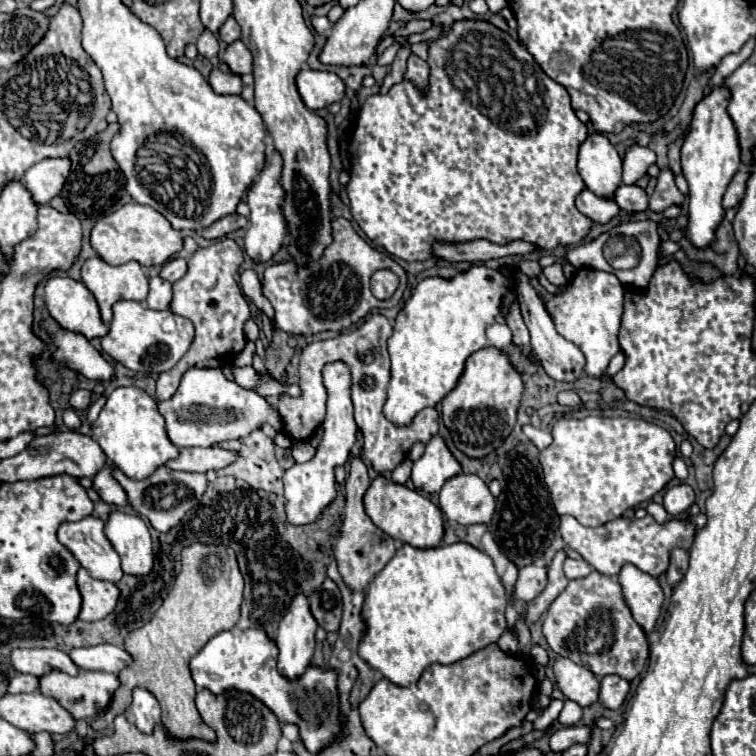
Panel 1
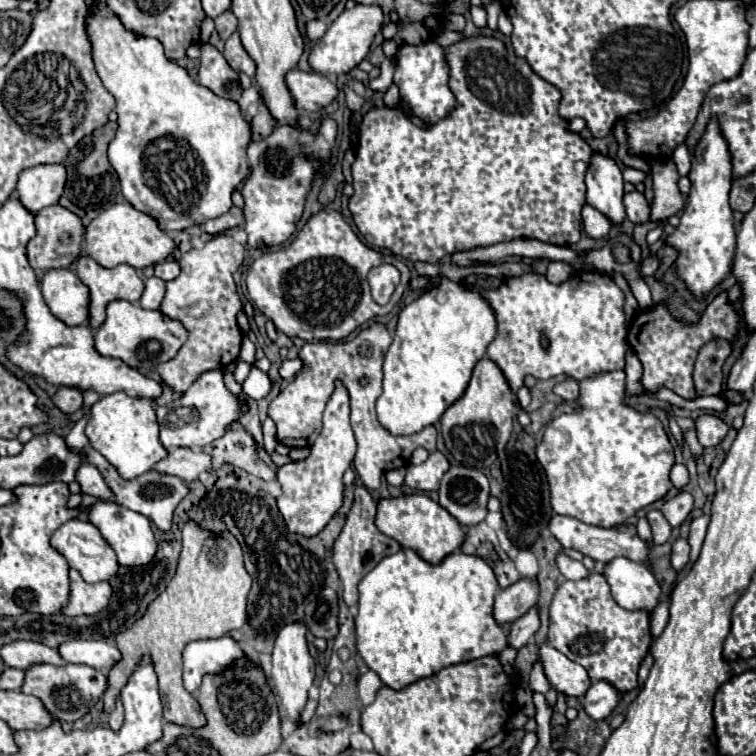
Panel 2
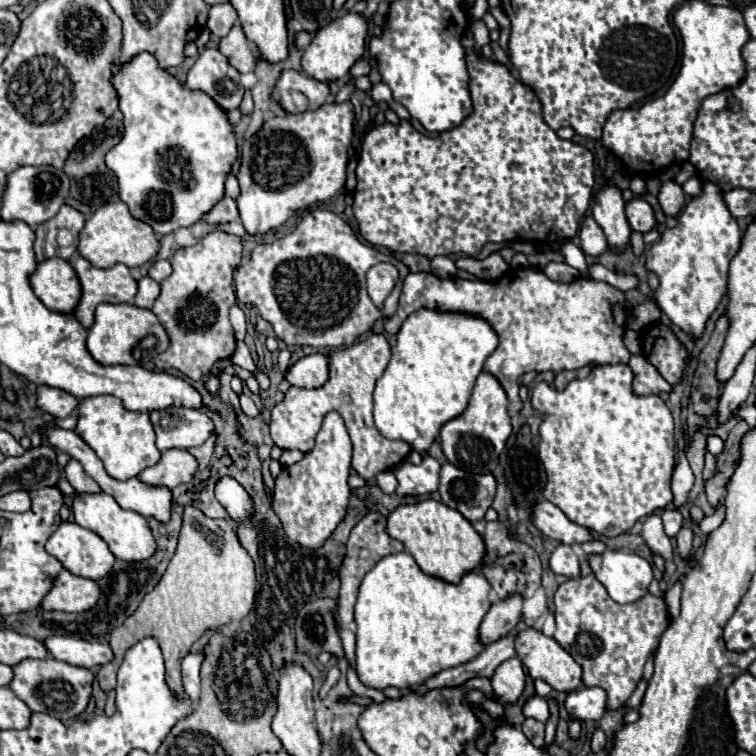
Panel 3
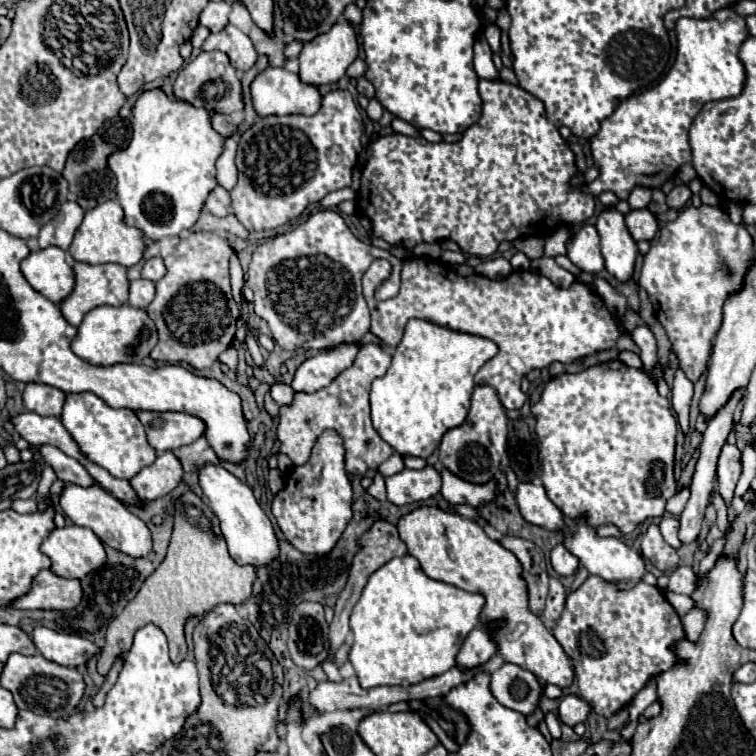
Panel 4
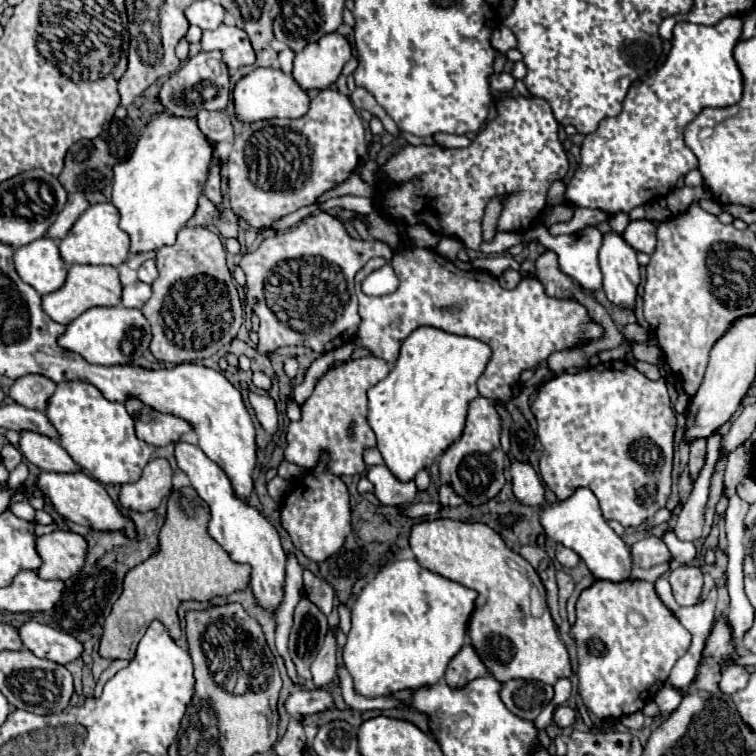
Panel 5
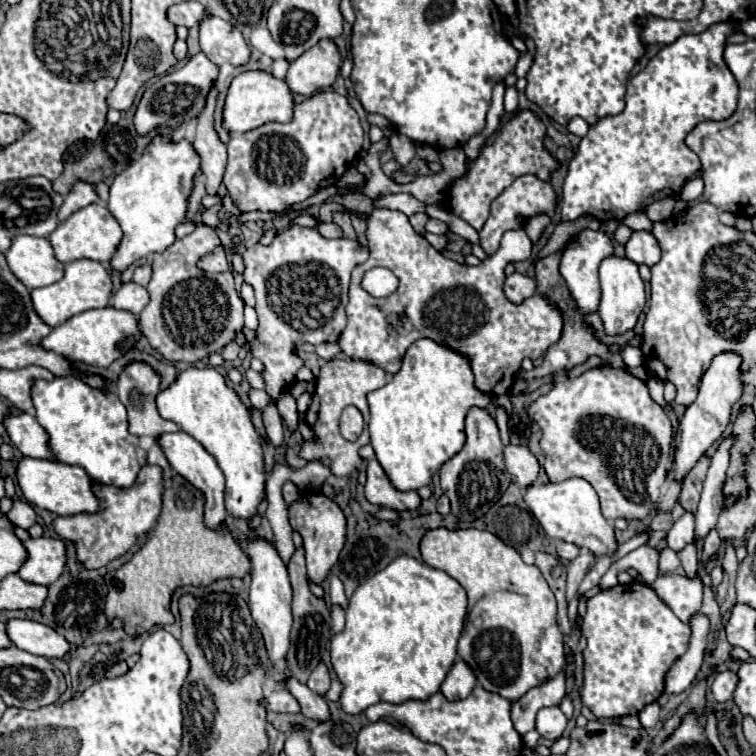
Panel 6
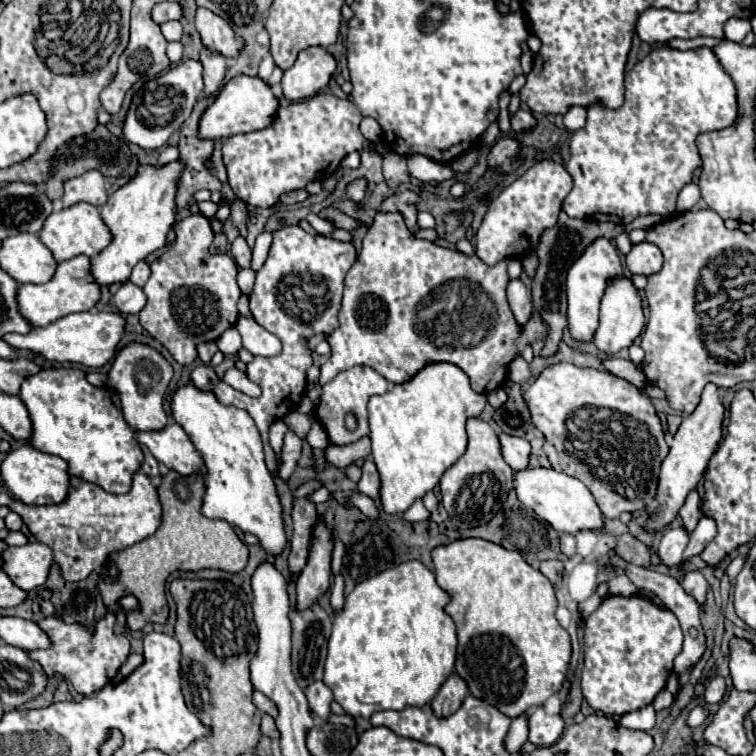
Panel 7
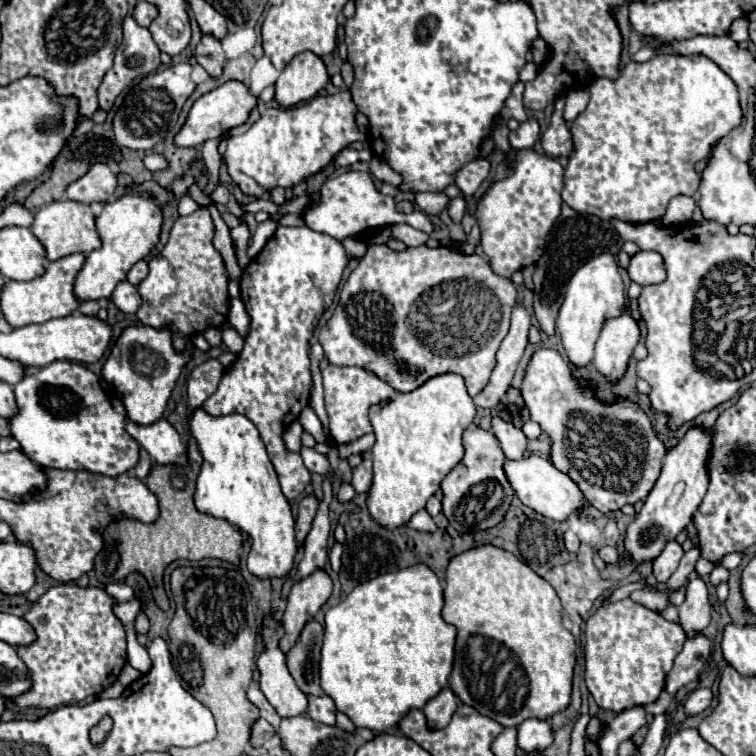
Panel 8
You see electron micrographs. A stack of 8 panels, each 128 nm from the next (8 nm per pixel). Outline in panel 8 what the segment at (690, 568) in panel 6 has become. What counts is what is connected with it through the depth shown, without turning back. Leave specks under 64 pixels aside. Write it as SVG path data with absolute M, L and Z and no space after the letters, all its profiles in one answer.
M692 578L686 586L686 600L678 606L680 626L686 638L696 638L710 624L708 588L702 578Z

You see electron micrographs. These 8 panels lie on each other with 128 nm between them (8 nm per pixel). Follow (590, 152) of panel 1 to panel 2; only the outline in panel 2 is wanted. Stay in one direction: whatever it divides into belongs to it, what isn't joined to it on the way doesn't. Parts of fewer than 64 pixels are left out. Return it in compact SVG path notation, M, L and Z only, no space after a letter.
M592 154L592 162L586 174L586 202L608 216L614 226L620 226L626 218L622 196L624 180L618 164L602 154Z

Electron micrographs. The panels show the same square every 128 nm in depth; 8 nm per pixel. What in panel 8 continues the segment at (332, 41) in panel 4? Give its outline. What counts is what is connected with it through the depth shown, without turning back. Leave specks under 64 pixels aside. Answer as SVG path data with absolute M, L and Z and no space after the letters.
M302 52L282 70L274 84L274 98L282 108L292 108L314 98L328 84L328 80L330 76L324 62L312 52Z

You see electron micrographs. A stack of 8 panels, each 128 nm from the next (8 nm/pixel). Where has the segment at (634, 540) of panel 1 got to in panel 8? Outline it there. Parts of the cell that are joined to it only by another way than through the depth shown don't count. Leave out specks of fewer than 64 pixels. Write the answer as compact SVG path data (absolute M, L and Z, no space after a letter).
M492 416L492 432L498 438L504 456L510 460L520 460L526 450L526 436L520 428L516 428L512 422L502 420L500 416Z

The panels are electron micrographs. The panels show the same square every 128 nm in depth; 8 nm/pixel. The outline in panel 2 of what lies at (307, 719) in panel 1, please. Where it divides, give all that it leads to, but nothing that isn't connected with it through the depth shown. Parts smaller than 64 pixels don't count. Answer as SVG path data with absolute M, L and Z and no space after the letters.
M228 636L218 640L196 640L190 642L184 650L184 686L188 692L200 688L204 674L216 674L226 670L236 658L242 658L244 652Z

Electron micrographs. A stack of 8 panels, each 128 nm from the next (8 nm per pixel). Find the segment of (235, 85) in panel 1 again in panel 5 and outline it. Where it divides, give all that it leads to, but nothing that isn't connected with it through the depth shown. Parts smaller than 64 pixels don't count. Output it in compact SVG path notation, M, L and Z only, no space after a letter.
M200 52L184 62L160 88L158 102L170 116L194 118L200 110L224 110L228 104L228 68L220 52Z

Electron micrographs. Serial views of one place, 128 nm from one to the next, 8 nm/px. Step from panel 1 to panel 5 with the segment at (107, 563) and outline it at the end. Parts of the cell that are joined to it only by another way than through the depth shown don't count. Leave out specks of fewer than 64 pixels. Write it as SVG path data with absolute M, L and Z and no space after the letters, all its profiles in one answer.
M56 530L52 534L44 534L36 540L36 552L42 558L42 566L36 570L36 574L42 580L68 580L84 566L86 540L80 534L74 534L68 530Z

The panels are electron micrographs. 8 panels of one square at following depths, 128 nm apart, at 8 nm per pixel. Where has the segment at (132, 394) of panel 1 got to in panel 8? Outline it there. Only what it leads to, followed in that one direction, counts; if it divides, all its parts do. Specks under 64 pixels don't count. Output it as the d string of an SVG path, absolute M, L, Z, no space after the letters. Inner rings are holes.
M56 360L48 366L44 366L42 370L38 370L32 376L24 376L16 386L14 386L14 394L16 394L16 406L18 412L16 416L8 418L8 426L12 436L20 442L22 450L26 452L26 456L40 464L40 466L48 466L48 468L72 468L72 470L90 470L90 472L98 472L104 476L120 476L126 470L134 468L138 462L138 444L136 440L124 430L124 418L126 418L126 410L124 404L120 400L120 394L100 376L96 376L92 370L88 370L84 364L78 362L70 362L70 360ZM42 386L56 386L62 394L72 394L72 398L78 398L78 412L72 412L68 416L54 416L50 414L42 404L40 404L40 388Z

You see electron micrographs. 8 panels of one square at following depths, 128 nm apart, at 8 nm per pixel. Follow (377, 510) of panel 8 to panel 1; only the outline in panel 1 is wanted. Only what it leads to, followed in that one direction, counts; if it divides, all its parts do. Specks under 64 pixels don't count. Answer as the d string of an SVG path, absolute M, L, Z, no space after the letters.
M472 266L452 280L426 278L416 286L400 310L394 334L388 340L392 368L384 416L392 424L408 426L420 410L434 408L456 388L468 356L488 346L486 328L496 322L502 294L508 292L508 288L510 280L486 266Z

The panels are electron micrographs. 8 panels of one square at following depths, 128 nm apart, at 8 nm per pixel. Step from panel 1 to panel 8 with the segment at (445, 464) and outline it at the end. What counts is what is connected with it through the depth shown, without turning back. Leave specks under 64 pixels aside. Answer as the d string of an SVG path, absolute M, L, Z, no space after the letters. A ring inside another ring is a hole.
M364 458L356 468L352 468L352 486L356 492L368 492L372 484L372 460ZM420 510L418 514L414 514L412 520L408 522L408 526L418 530L418 532L436 532L436 524L434 524L434 520L430 518L430 514L426 510Z

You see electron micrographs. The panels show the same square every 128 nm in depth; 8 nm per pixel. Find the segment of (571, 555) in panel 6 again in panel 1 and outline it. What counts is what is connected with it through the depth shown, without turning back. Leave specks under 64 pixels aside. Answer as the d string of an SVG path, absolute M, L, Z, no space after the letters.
M566 558L564 562L564 574L568 580L576 580L576 578L584 578L592 572L592 566L586 560L574 560L574 558Z

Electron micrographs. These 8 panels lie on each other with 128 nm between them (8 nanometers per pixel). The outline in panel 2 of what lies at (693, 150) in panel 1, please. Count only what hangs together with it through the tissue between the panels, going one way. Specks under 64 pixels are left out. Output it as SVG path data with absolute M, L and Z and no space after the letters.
M716 118L710 120L702 140L696 146L688 178L692 182L688 204L680 216L680 226L666 238L666 246L678 250L678 258L674 262L676 276L686 284L692 296L700 300L708 296L712 288L730 274L736 250L734 218L732 208L728 206L728 192L732 186L732 162Z

